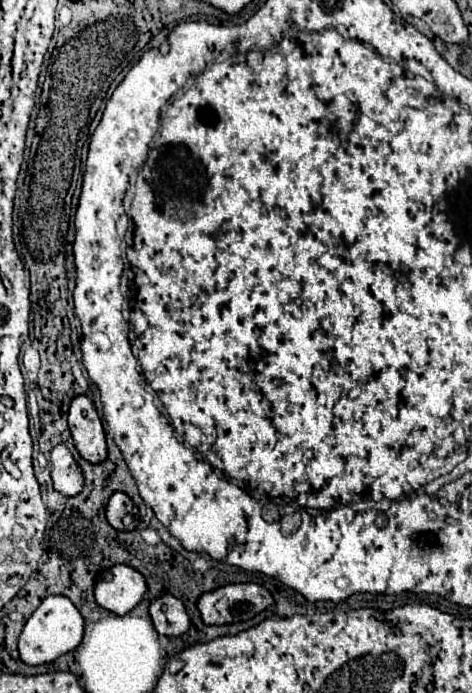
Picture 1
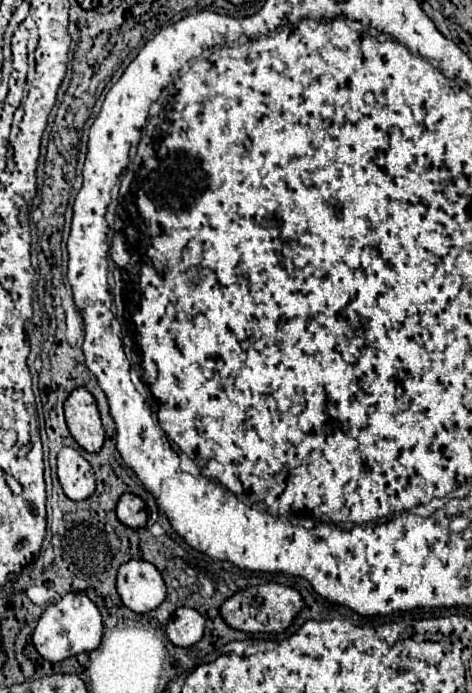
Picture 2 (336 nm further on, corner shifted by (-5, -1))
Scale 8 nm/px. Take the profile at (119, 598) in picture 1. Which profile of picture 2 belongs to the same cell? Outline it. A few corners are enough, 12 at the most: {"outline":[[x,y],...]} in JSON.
{"outline":[[143,559],[119,567],[117,591],[135,613],[165,599],[161,573]]}

